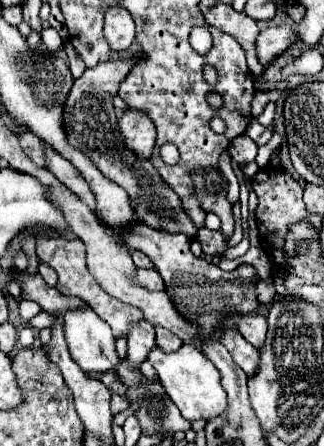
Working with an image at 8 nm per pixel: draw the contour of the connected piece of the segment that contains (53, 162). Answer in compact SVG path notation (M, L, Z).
M45 145L45 155L47 155L47 169L63 183L63 185L67 185L95 215L97 215L97 219L101 221L101 217L99 217L99 213L97 213L97 205L95 205L95 197L93 197L93 191L89 189L89 185L85 183L85 179L81 177L81 173L67 161L67 159L63 159L57 151L53 151L51 147L47 147Z

